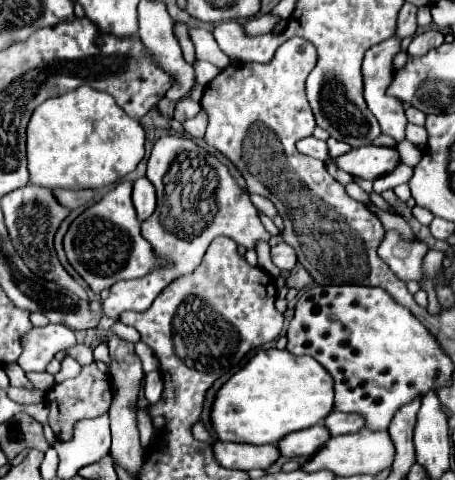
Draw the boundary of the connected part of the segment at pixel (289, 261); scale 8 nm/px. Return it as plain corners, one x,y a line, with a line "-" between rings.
279,243
277,247
273,247
273,249
271,249
271,257
273,257
273,263
275,263
279,269
291,271
291,269
297,265
297,255
295,255
293,247
287,245
287,243

